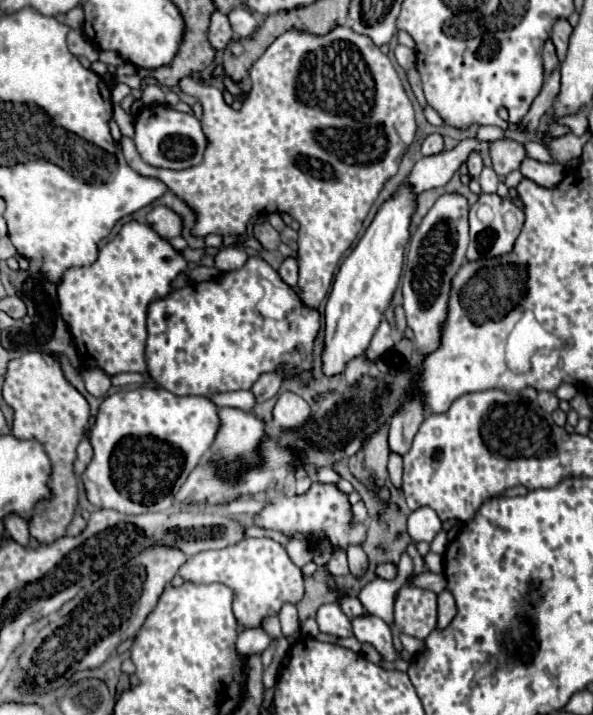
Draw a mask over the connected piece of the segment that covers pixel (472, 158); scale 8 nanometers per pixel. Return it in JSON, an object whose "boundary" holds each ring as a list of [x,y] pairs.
{"boundary":[[[470,153],[468,159],[466,159],[466,165],[468,165],[468,173],[472,175],[472,179],[476,179],[482,171],[482,155],[480,153]]]}

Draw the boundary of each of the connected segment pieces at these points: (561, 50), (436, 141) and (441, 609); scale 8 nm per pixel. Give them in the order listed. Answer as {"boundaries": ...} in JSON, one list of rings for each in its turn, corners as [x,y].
{"boundaries":[[[[556,19],[554,27],[552,27],[552,41],[558,49],[558,59],[564,61],[566,57],[566,49],[568,49],[568,39],[572,35],[572,25],[568,23],[568,19]]],[[[432,133],[426,137],[426,141],[422,143],[422,155],[436,155],[444,151],[444,139],[438,133]]],[[[442,591],[438,595],[438,629],[446,629],[456,615],[456,603],[450,591]]]]}

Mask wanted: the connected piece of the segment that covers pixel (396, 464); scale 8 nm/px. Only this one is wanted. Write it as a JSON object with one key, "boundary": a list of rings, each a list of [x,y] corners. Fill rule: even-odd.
{"boundary":[[[392,453],[390,457],[392,457],[392,459],[388,461],[388,473],[390,473],[392,483],[394,483],[396,487],[400,487],[400,483],[402,483],[402,459],[396,459],[396,457],[400,457],[398,453]]]}

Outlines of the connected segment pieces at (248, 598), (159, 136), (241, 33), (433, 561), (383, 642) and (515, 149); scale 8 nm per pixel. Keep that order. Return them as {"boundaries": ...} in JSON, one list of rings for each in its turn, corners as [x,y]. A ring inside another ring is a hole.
{"boundaries":[[[[250,539],[238,541],[236,545],[204,551],[190,557],[178,571],[184,581],[190,583],[224,583],[234,591],[234,615],[238,625],[254,629],[270,615],[278,615],[284,603],[298,603],[304,595],[304,579],[300,569],[290,561],[284,545],[274,539]]],[[[146,105],[138,111],[134,125],[136,125],[134,135],[136,149],[148,165],[164,169],[188,169],[202,161],[208,141],[206,135],[202,133],[200,121],[194,115],[180,113],[170,105]]],[[[236,7],[228,13],[228,19],[230,19],[230,25],[232,25],[232,31],[236,37],[250,37],[256,27],[258,27],[258,21],[254,19],[254,15],[242,7]]],[[[429,552],[424,558],[425,564],[433,573],[442,573],[444,571],[444,557],[442,555]],[[440,565],[440,567],[438,567]]],[[[370,613],[354,617],[352,619],[352,631],[360,643],[372,643],[384,659],[392,661],[398,657],[394,651],[394,645],[392,645],[390,627],[380,617],[370,615]]],[[[500,139],[500,141],[492,141],[490,143],[490,159],[492,159],[492,169],[500,175],[506,177],[510,171],[520,169],[522,159],[526,157],[524,145],[512,139]]]]}

